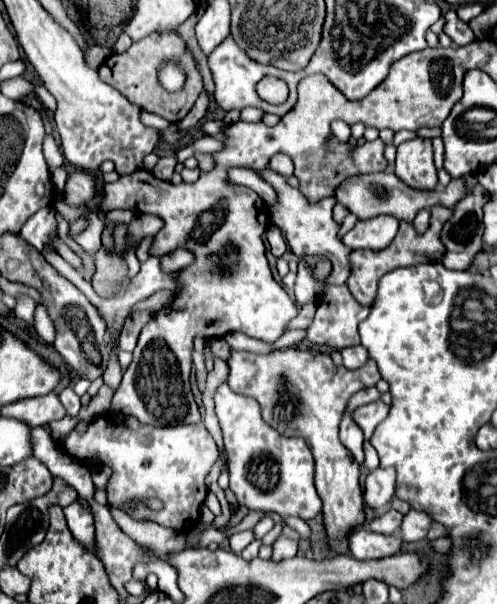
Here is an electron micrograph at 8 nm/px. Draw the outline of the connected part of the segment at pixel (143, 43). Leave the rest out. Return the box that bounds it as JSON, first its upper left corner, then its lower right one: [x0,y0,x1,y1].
[102,31,204,123]

